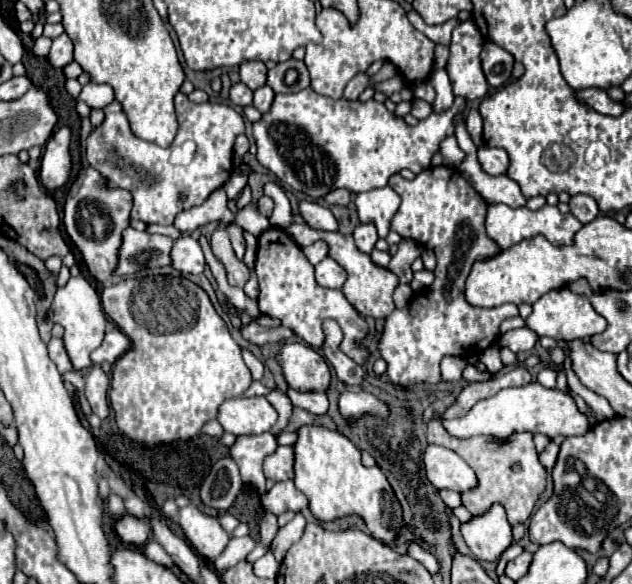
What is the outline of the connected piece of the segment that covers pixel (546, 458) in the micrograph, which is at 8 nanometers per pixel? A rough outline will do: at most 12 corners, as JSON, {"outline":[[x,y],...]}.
{"outline":[[553,441],[539,453],[543,467],[551,471],[555,465],[559,445]]}

